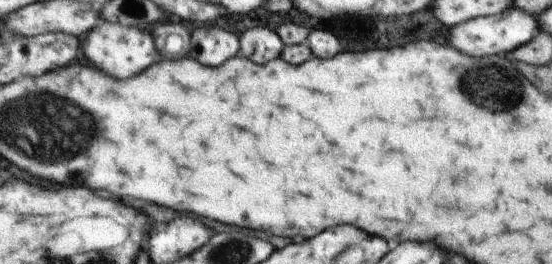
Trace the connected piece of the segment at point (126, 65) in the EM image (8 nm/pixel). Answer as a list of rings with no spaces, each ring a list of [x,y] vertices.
[[[103,20],[93,30],[84,43],[84,55],[90,60],[91,66],[99,68],[107,76],[115,78],[131,78],[145,68],[149,68],[153,62],[157,62],[163,55],[157,50],[151,30],[137,27],[126,27],[119,23],[110,23]]]

